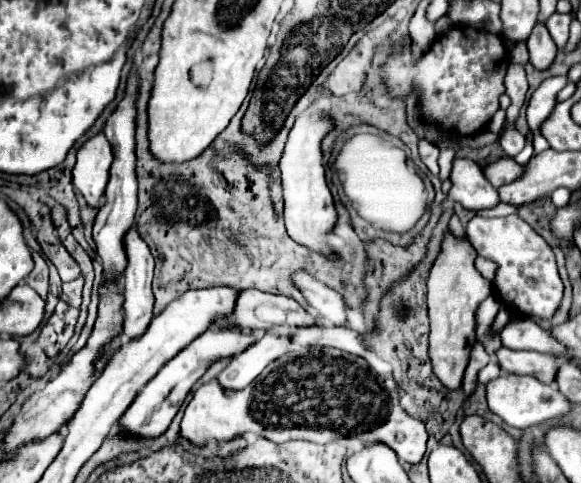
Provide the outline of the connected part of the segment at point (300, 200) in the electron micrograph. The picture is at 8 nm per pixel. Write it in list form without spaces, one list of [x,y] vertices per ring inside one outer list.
[[[314,101],[296,119],[296,123],[288,135],[288,143],[286,143],[286,149],[282,153],[282,159],[278,163],[278,167],[282,171],[282,183],[284,183],[286,231],[298,245],[302,245],[302,247],[326,257],[326,259],[338,257],[328,243],[328,235],[332,233],[332,229],[338,221],[338,213],[336,213],[334,199],[332,199],[332,193],[330,193],[328,183],[326,183],[324,159],[322,159],[324,157],[322,139],[330,131],[334,131],[334,127],[336,125],[334,125],[334,119],[330,117],[330,113],[320,109],[318,103]]]

